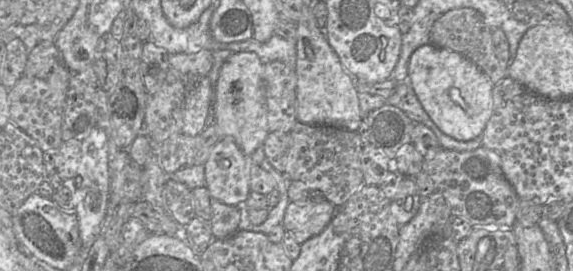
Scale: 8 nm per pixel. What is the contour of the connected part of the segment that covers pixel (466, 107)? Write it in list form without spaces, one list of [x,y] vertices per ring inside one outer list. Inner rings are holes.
[[[428,43],[412,53],[408,77],[424,110],[443,133],[460,141],[482,135],[493,112],[495,84],[471,60],[458,52]]]

